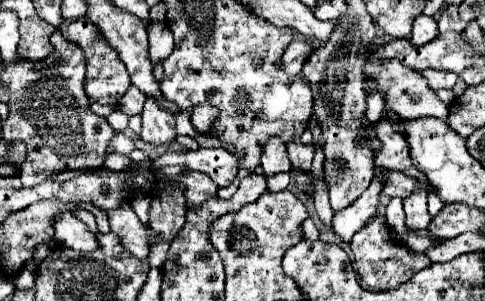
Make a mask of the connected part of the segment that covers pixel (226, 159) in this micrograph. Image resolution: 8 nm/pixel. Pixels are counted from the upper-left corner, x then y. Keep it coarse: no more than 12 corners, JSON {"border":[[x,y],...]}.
{"border":[[222,148],[168,152],[154,168],[182,164],[220,188],[238,176],[238,158]]}

